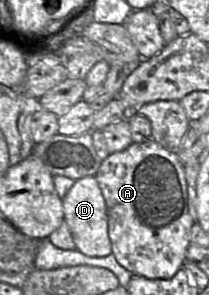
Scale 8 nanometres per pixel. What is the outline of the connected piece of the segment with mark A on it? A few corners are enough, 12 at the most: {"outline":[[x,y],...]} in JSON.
{"outline":[[153,139],[95,174],[116,261],[184,265],[193,223],[177,154]]}

